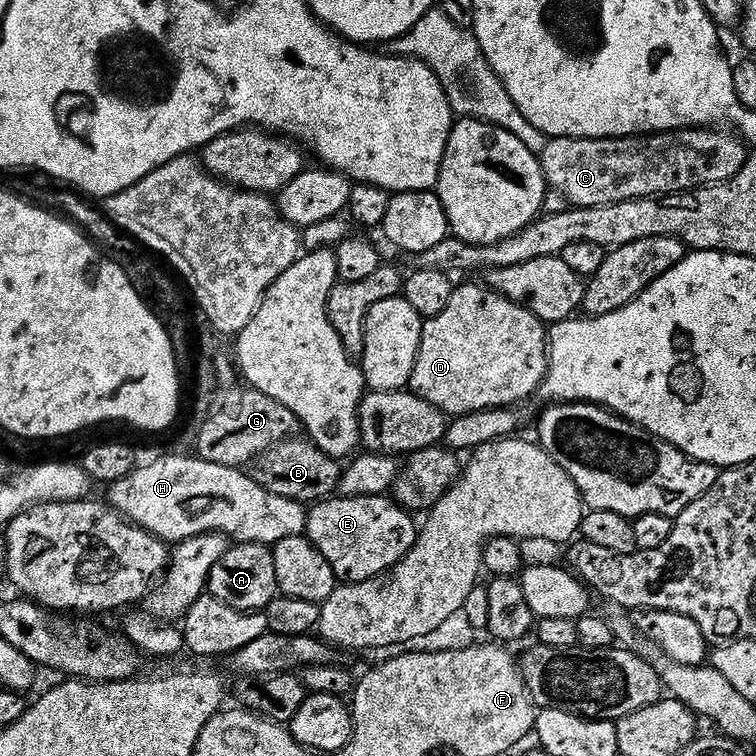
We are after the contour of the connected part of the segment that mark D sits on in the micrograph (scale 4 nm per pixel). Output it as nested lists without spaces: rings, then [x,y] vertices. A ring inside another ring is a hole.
[[[461,283],[450,298],[450,306],[433,320],[424,320],[422,342],[412,375],[411,391],[452,418],[487,408],[520,406],[523,400],[539,393],[540,384],[548,372],[550,336],[544,321],[521,304],[515,304],[493,288],[480,284]]]

